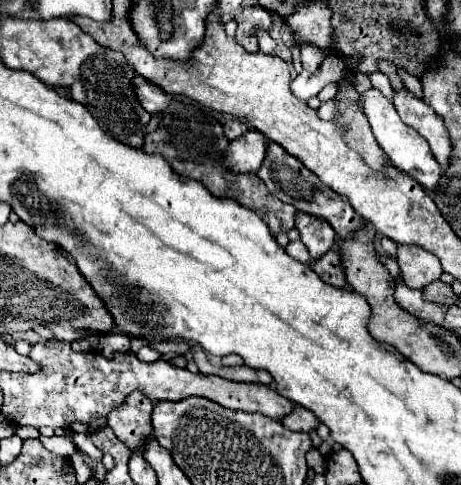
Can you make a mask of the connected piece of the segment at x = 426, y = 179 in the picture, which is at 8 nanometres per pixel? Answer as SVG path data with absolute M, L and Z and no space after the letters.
M367 90L363 92L363 112L371 124L371 130L375 134L375 140L379 142L379 146L383 148L383 152L391 158L391 162L407 172L409 176L413 176L425 190L433 190L443 174L441 166L437 164L437 160L433 158L431 150L429 150L429 144L425 142L423 136L419 136L413 128L409 128L407 124L403 124L403 120L399 118L395 106L391 100L387 100L379 90Z

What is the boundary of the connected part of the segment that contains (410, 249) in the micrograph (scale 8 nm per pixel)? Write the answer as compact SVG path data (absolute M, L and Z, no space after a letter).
M399 246L397 262L401 268L403 282L409 288L425 288L433 280L439 280L443 272L439 258L419 246Z

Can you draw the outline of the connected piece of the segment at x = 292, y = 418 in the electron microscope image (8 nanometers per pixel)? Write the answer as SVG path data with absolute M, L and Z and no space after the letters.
M295 406L293 412L289 416L285 416L281 422L285 428L297 430L297 432L311 432L319 426L317 416L313 416L313 412L303 408L303 406Z

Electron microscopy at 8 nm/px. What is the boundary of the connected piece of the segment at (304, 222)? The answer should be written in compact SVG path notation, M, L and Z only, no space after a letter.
M297 212L295 226L299 228L301 240L307 246L313 260L319 260L327 250L331 250L331 246L335 242L335 232L327 222L319 220L315 216Z

